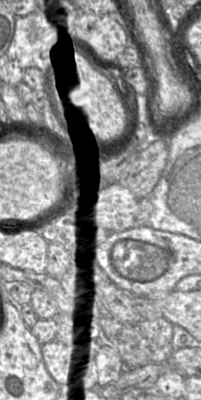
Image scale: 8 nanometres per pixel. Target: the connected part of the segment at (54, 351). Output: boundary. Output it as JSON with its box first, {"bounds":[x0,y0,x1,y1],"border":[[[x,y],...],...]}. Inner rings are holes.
{"bounds":[41,340,85,384],"border":[[[52,340],[41,347],[47,371],[59,384],[70,384],[85,363],[85,347],[77,342]]]}

